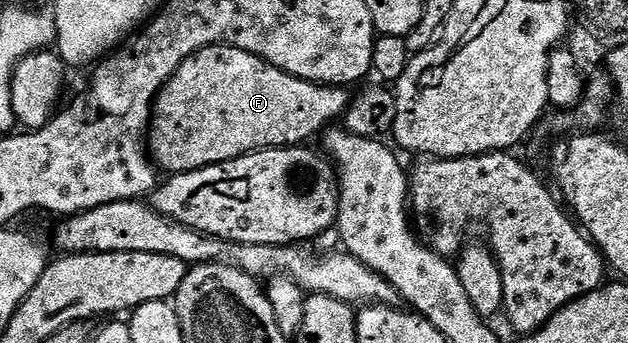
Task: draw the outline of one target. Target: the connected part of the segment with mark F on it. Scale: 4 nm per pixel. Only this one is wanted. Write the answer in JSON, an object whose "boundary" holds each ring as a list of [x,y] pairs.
{"boundary":[[[206,45],[205,48],[199,49],[193,55],[189,55],[189,59],[185,59],[185,63],[181,63],[181,67],[177,67],[175,74],[163,84],[162,89],[156,95],[155,108],[151,110],[151,124],[149,126],[149,156],[164,174],[174,175],[232,161],[238,157],[244,157],[246,153],[256,153],[262,149],[299,147],[310,142],[307,141],[310,137],[316,136],[315,138],[318,138],[328,126],[338,122],[346,113],[348,105],[351,104],[351,98],[352,94],[346,88],[337,85],[317,85],[314,81],[294,77],[277,67],[268,65],[266,61],[261,60],[257,55],[253,55],[249,51],[241,51],[232,45]]]}

